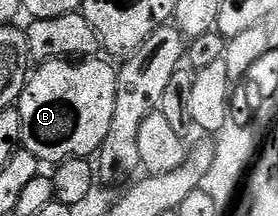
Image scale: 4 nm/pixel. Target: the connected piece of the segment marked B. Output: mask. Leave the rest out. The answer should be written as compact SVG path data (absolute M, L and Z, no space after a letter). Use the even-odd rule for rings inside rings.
M58 59L56 61L46 61L36 66L37 70L32 70L31 76L26 80L25 90L21 96L17 98L16 108L19 111L19 127L21 128L21 144L20 148L31 151L31 155L37 157L38 162L53 161L52 163L60 163L69 157L92 158L97 150L101 148L103 139L107 139L107 130L111 128L111 115L115 111L115 87L117 86L117 69L109 66L105 61L97 61L98 59L81 59L74 63L69 59Z

